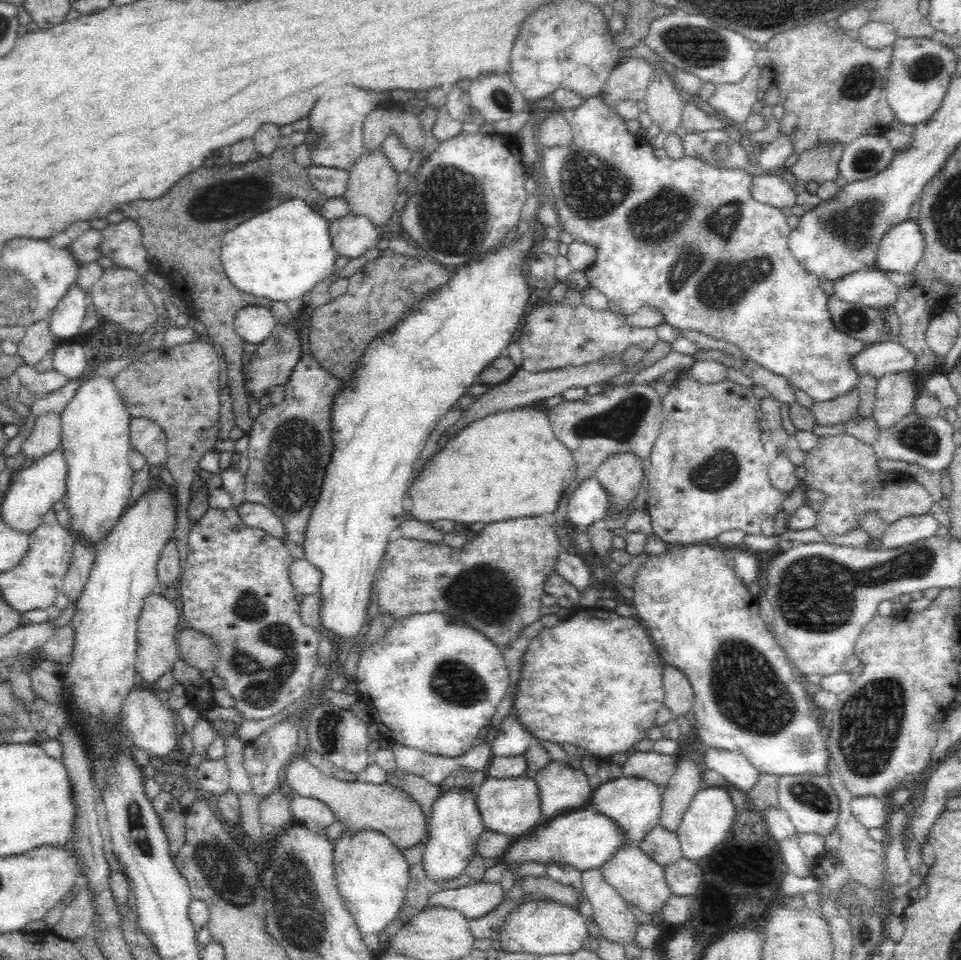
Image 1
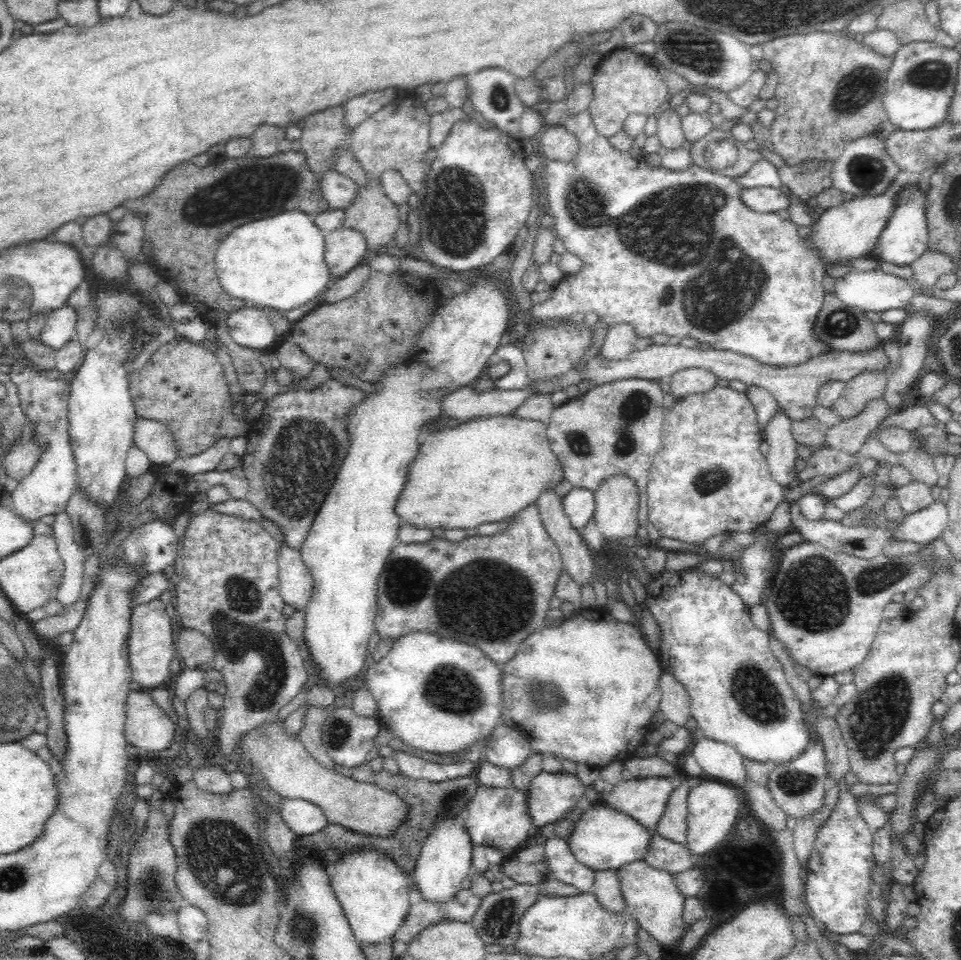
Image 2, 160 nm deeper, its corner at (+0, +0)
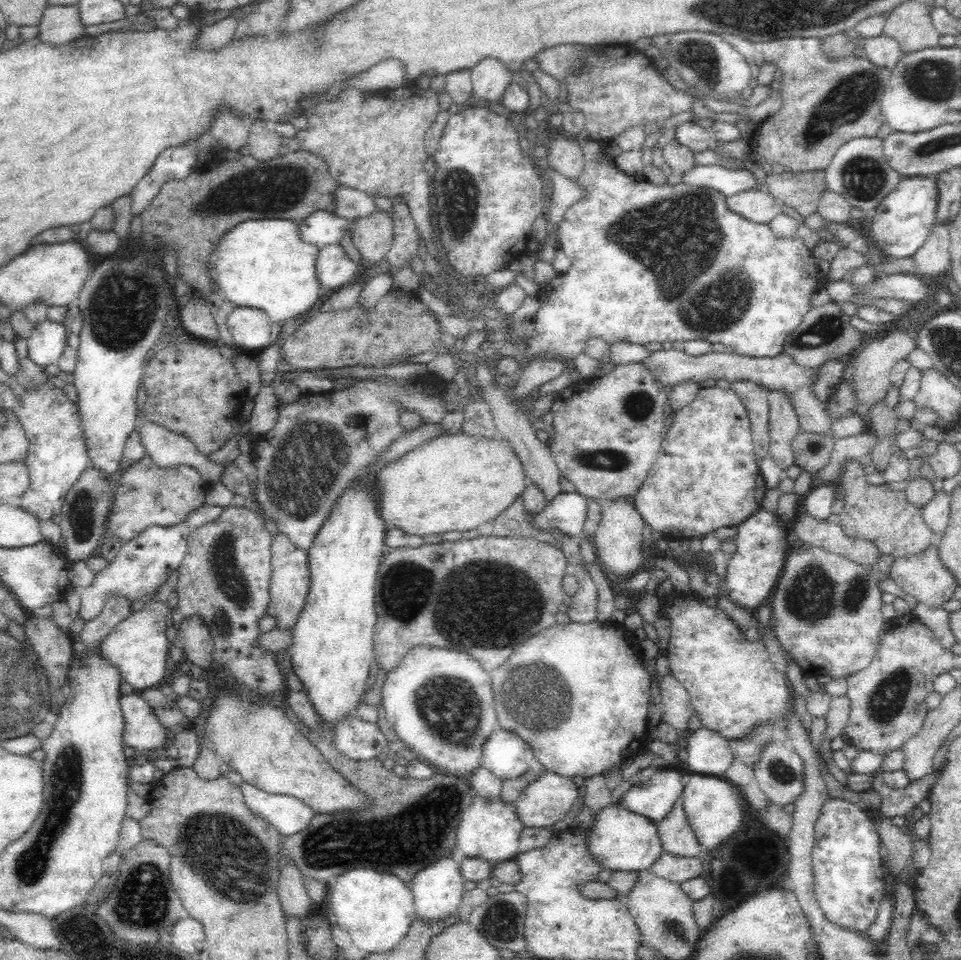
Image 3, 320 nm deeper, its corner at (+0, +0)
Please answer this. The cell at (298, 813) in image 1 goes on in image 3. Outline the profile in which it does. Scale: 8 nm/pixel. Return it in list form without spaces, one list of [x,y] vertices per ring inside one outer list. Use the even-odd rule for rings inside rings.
[[[246,782],[240,787],[246,807],[256,817],[262,817],[266,823],[274,825],[284,836],[304,830],[316,813],[296,797],[270,794]]]

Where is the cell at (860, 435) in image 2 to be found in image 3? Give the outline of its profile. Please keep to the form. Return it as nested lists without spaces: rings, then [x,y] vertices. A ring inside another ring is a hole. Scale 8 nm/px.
[[[858,461],[844,464],[844,474],[839,482],[843,509],[839,514],[842,531],[855,540],[866,540],[878,547],[878,553],[891,555],[893,560],[924,552],[941,539],[924,523],[921,508],[908,502],[904,490],[894,490],[888,483],[873,485],[868,482],[868,471],[863,471]]]

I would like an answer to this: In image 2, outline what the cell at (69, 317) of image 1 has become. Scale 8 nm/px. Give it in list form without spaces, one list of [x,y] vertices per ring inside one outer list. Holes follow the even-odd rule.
[[[65,304],[56,308],[47,314],[45,325],[37,341],[56,352],[75,337],[75,324],[76,311],[74,307]]]

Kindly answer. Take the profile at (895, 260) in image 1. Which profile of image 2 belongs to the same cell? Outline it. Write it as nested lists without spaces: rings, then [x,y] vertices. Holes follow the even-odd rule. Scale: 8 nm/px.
[[[913,179],[900,188],[894,201],[894,208],[886,220],[886,226],[882,228],[876,243],[877,259],[898,265],[910,265],[924,250],[929,241],[929,230],[926,218],[926,195],[918,183]]]

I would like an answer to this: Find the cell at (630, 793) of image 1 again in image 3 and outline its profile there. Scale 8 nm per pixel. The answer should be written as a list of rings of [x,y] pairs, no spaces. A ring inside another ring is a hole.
[[[680,765],[676,768],[661,767],[648,781],[632,785],[623,794],[618,805],[656,823],[664,820],[683,793],[682,774],[678,772],[678,768],[682,770]]]

